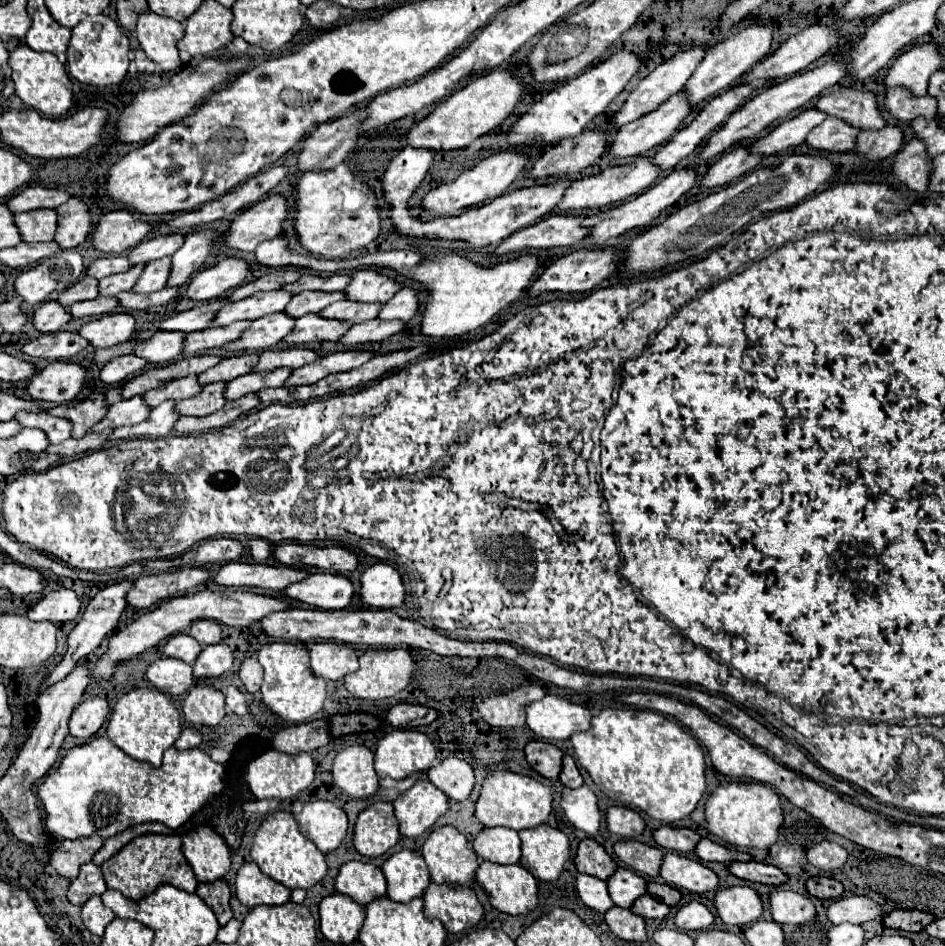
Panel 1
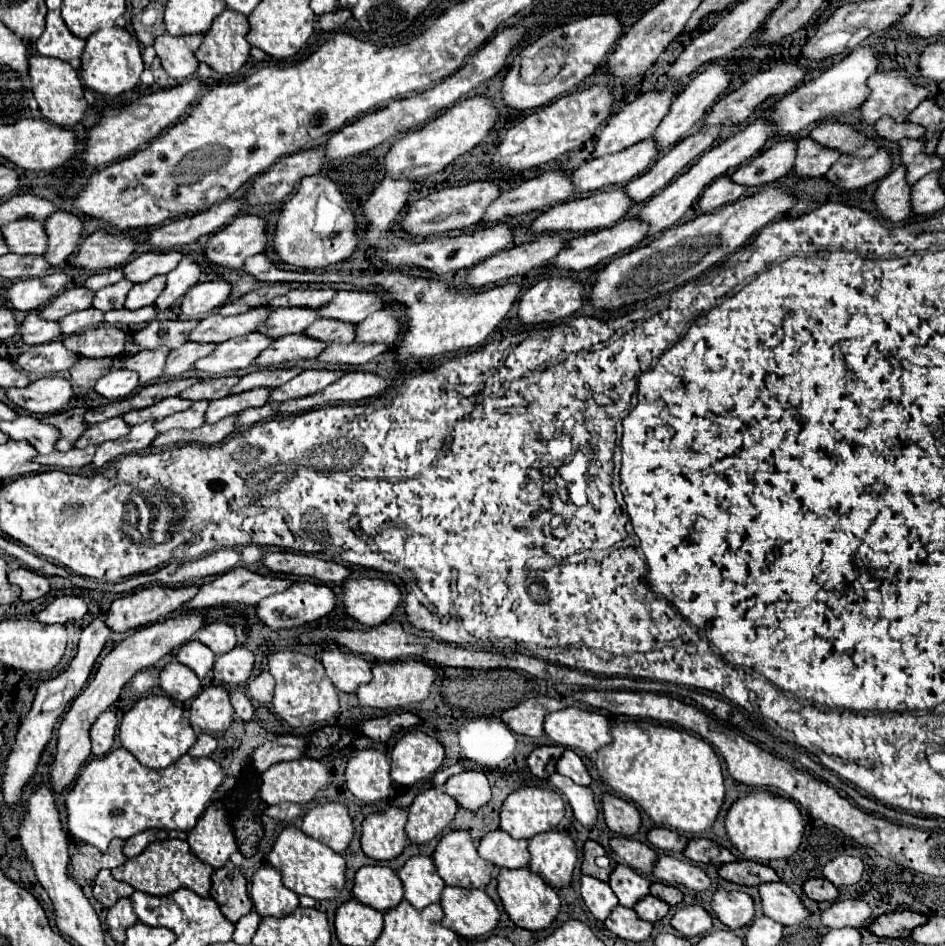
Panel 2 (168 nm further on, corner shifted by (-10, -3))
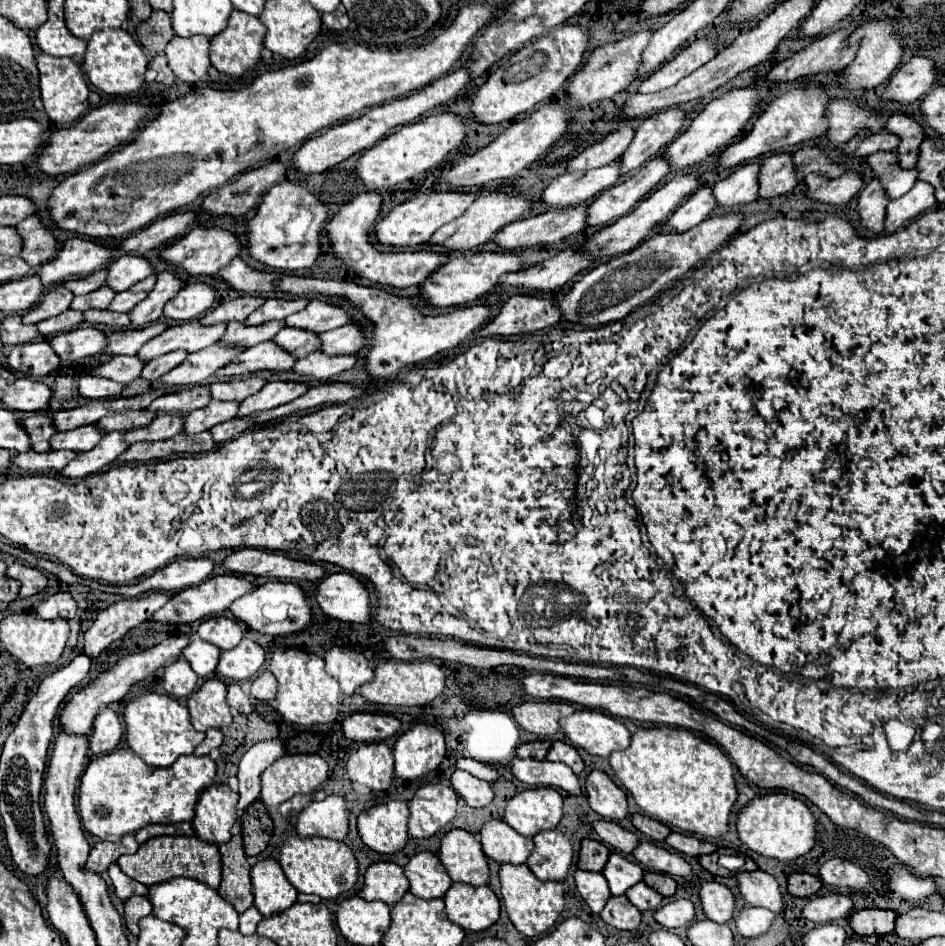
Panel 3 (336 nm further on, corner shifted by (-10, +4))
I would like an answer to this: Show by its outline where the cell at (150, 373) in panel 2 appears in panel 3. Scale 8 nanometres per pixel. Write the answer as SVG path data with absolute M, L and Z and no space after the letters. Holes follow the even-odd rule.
M116 355L108 363L100 365L96 371L92 371L92 375L108 377L108 379L114 379L118 383L128 385L128 383L132 383L134 379L138 379L142 375L144 365L146 363L142 363L142 359L138 359L138 355L134 355L134 357Z

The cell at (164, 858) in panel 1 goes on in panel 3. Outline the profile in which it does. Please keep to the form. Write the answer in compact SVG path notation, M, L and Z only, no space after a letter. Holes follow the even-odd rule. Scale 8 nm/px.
M160 835L160 837L152 837L150 841L146 841L144 845L140 845L140 849L134 855L122 855L116 863L120 865L120 869L144 883L144 885L156 885L162 881L168 881L172 877L192 877L192 879L200 879L202 883L206 883L212 889L218 889L220 885L220 853L218 853L218 845L214 843L206 843L200 841L198 837L184 837L184 835Z

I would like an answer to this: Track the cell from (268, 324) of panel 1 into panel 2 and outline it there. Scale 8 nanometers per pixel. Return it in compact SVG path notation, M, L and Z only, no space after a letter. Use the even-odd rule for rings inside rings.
M244 334L238 338L232 338L230 342L222 342L214 348L214 352L206 358L200 358L192 370L204 374L204 376L218 376L218 374L230 374L236 370L246 370L258 354L270 346L270 338L262 338L262 334Z

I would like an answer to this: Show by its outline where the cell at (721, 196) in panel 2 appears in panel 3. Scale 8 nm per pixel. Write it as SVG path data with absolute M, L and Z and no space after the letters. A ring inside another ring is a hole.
M704 185L694 195L690 195L688 201L672 213L672 217L662 225L660 231L688 231L704 221L716 207L712 187L714 185Z

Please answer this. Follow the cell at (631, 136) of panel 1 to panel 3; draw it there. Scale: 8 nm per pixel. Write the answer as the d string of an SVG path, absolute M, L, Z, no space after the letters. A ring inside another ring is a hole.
M618 161L594 171L566 171L558 175L542 193L542 201L554 207L576 205L594 199L620 177Z

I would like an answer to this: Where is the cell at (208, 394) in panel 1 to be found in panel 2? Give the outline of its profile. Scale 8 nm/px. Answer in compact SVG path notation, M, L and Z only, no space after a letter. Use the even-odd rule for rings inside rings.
M192 402L192 406L184 412L178 412L178 414L172 414L172 416L166 416L164 420L158 420L154 422L154 428L158 434L164 434L172 428L186 428L186 430L194 430L198 426L202 426L202 418L204 418L204 412L208 408L208 402Z

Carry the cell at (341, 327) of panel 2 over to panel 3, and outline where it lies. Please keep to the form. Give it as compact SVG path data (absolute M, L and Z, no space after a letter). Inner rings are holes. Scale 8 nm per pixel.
M284 327L278 331L274 341L284 347L286 351L292 351L298 359L306 357L310 351L318 349L320 335L314 335L314 331L302 331L298 327Z

